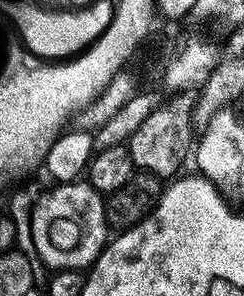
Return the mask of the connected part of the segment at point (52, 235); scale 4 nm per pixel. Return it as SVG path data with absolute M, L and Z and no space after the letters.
M79 179L69 183L58 183L51 193L46 193L29 210L31 235L35 241L37 260L46 264L50 271L60 269L89 270L95 259L108 244L108 226L106 224L106 202L103 194L95 191L85 180Z

